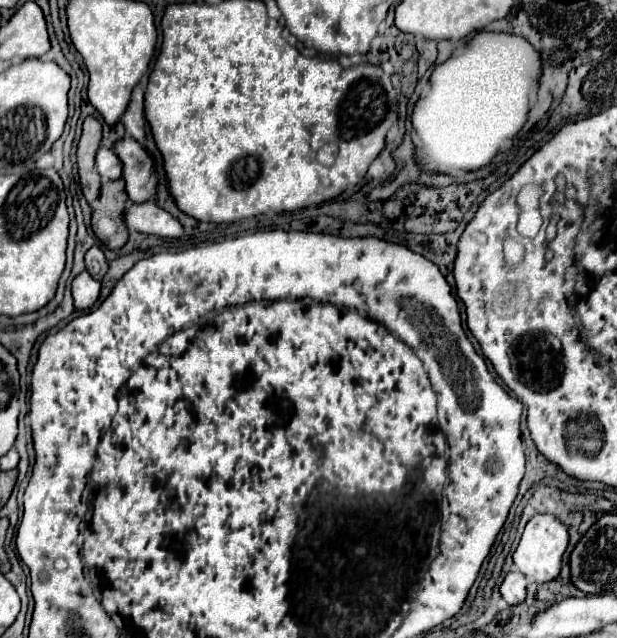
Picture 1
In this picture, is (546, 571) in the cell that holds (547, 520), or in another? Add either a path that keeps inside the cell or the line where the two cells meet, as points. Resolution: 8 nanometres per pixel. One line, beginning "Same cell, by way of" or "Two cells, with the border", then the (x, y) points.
Same cell, by way of (541, 531)

